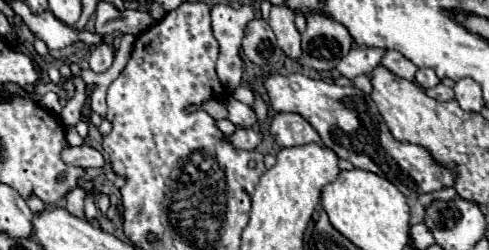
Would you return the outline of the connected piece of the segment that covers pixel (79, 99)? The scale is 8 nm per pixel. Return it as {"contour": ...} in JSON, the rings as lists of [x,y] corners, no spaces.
{"contour":[[[76,63],[70,65],[72,73],[72,81],[75,85],[75,93],[70,100],[67,101],[65,107],[61,111],[61,118],[65,125],[76,125],[81,120],[81,111],[86,100],[86,84],[77,76],[80,71]]]}

